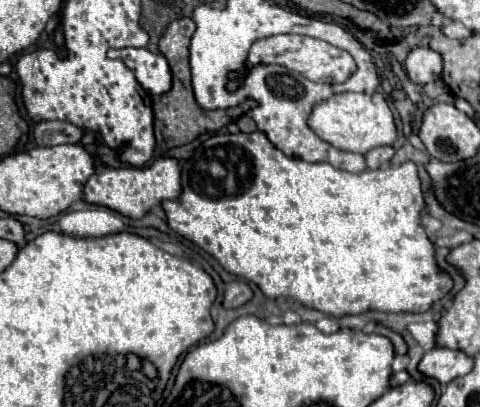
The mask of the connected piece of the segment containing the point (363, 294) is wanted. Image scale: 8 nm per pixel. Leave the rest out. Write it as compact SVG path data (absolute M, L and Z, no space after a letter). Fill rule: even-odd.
M254 131L250 135L238 133L216 133L210 139L206 139L196 151L196 155L184 163L182 167L182 199L162 201L162 209L166 211L166 223L170 229L174 229L178 235L186 237L194 245L208 251L216 261L232 275L242 277L246 281L252 281L260 287L260 291L270 297L290 297L306 307L318 309L332 317L344 317L344 315L360 315L366 311L388 311L388 313L422 313L428 311L430 305L438 299L442 299L452 289L452 279L446 273L440 273L436 259L434 259L434 245L430 243L426 231L420 225L420 213L424 209L422 189L416 165L412 161L402 163L398 167L390 169L376 169L376 171L362 171L362 173L348 173L342 169L332 167L330 163L308 163L302 159L286 157L280 153L262 131Z

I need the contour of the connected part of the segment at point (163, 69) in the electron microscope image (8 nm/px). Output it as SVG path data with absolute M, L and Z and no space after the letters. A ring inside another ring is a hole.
M110 49L110 59L120 59L150 95L162 95L172 87L172 75L166 59L148 49Z

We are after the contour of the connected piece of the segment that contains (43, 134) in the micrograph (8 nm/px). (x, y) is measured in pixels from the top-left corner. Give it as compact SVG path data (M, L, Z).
M40 121L34 127L34 139L40 147L78 143L80 137L82 137L82 129L66 121Z

